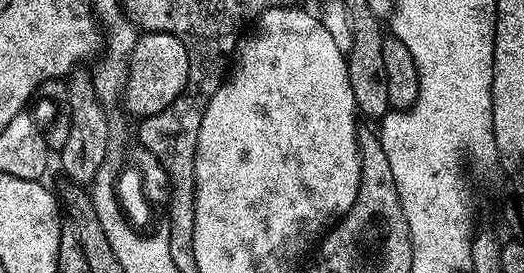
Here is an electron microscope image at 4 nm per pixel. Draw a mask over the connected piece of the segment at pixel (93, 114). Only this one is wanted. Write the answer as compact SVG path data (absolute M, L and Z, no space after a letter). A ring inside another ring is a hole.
M85 67L74 68L67 77L67 99L71 103L71 131L67 134L67 143L59 150L61 169L69 176L66 178L73 183L92 182L100 174L97 172L104 167L105 156L109 153L109 117L105 114L104 103L101 102L102 94L99 92L99 85L93 82L94 74L89 74L83 68Z

